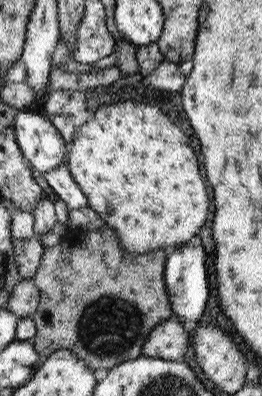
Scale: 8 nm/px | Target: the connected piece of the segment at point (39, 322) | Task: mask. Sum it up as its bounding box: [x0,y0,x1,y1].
[31,226,175,370]

